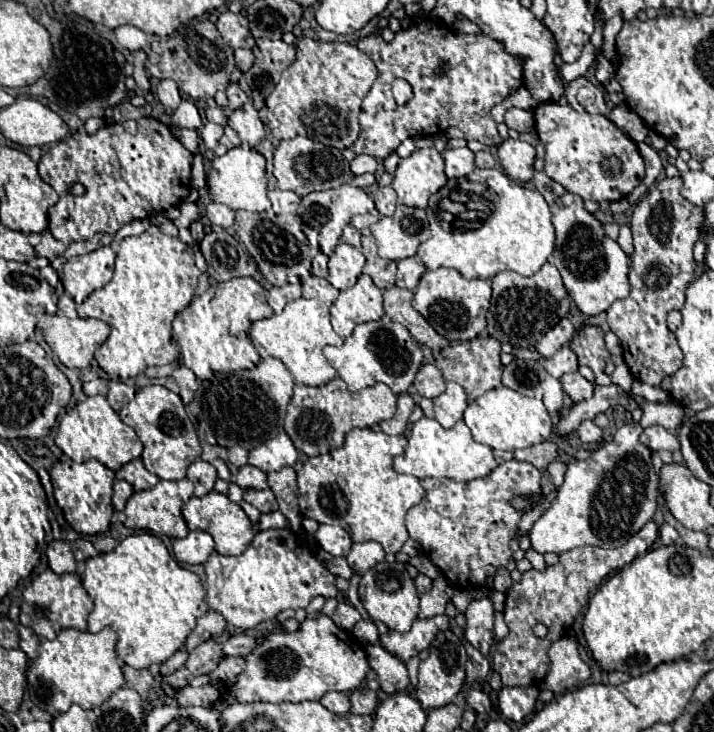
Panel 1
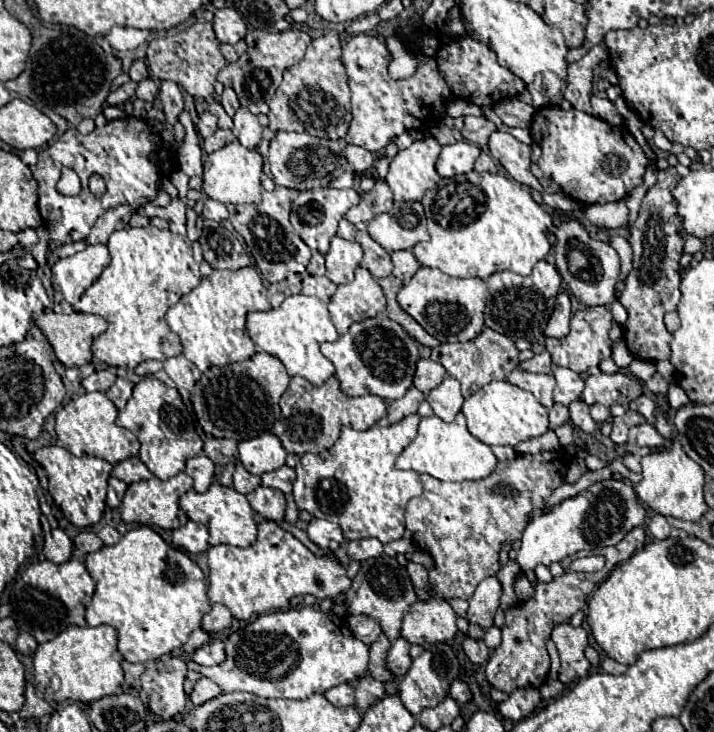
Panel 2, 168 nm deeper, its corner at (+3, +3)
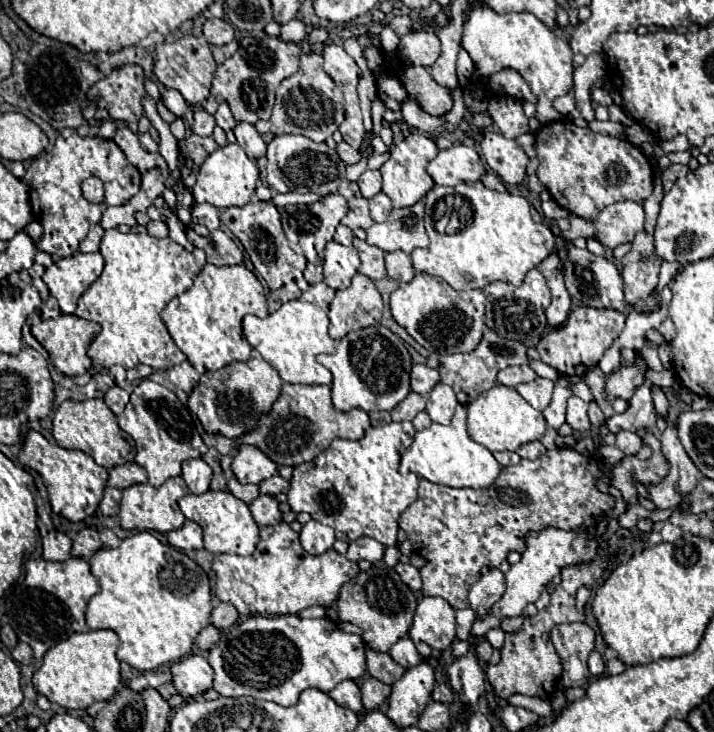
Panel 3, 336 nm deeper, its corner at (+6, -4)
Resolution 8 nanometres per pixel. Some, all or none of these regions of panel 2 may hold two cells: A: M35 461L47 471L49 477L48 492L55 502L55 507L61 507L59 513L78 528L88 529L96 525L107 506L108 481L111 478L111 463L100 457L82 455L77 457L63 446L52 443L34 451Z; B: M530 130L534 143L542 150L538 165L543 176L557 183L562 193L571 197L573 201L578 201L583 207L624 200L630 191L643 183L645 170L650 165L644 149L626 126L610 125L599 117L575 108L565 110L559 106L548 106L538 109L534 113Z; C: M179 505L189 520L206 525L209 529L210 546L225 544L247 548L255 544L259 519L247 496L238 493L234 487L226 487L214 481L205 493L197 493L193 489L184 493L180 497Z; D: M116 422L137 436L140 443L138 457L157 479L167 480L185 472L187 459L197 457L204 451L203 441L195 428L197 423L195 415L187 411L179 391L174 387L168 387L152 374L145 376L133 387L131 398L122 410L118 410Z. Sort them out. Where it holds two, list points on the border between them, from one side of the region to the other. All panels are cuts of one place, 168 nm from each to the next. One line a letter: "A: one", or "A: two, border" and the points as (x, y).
A: one
B: one
C: one
D: one

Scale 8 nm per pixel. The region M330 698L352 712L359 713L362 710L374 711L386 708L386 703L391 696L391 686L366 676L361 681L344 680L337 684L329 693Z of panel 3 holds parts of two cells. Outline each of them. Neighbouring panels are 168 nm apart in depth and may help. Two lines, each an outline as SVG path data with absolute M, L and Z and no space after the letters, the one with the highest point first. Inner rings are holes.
M366 676L358 682L361 691L363 710L370 713L376 709L386 708L386 703L391 696L391 686Z
M344 680L344 682L340 682L329 693L329 696L336 704L348 708L352 712L359 713L363 710L361 691L357 681Z

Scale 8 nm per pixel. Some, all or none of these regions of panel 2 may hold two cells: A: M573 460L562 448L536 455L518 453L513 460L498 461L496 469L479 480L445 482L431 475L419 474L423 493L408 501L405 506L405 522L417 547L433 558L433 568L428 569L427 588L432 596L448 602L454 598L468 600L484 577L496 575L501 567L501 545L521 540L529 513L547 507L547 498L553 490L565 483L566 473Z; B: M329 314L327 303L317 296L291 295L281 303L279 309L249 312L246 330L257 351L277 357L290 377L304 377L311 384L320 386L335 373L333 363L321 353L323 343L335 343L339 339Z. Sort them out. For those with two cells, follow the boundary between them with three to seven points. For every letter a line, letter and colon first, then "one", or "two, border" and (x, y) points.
A: one
B: one

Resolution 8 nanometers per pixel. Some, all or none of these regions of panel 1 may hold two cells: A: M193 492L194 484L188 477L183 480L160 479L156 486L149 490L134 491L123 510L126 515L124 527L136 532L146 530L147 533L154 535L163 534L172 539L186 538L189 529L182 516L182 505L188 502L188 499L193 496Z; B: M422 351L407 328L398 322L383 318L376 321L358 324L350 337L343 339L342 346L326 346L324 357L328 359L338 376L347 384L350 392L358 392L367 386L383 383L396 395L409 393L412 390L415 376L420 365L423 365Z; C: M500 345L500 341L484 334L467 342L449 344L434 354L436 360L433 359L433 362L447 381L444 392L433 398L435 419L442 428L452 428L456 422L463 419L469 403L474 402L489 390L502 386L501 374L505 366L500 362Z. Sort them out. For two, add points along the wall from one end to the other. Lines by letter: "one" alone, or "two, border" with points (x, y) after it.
A: one
B: one
C: two, border (447, 381), (456, 382), (464, 390), (468, 403)

